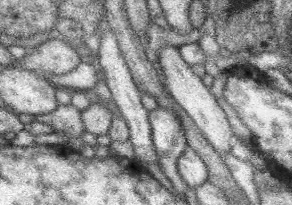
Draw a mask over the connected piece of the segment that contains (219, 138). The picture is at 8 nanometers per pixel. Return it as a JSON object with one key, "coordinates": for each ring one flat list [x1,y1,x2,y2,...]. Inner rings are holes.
{"coordinates":[[166,45,157,51,157,59,163,71,162,82,165,83,165,89,171,94,171,97,186,111,188,116,195,122,195,125,201,130,201,133,207,138,207,141,222,155,230,152,230,147,234,142,232,126,227,120,227,116,216,97,209,87,205,87,203,81,195,75,190,65,185,63,179,54,179,47]]}

